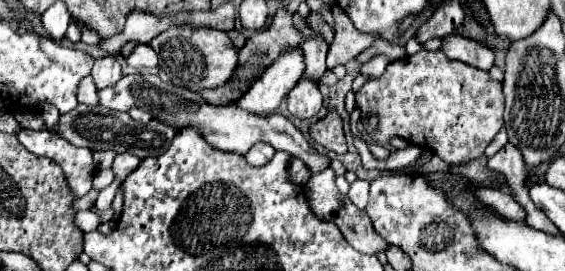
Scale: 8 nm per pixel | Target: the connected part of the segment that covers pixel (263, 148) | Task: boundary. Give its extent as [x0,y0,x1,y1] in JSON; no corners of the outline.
[244,143,276,167]

